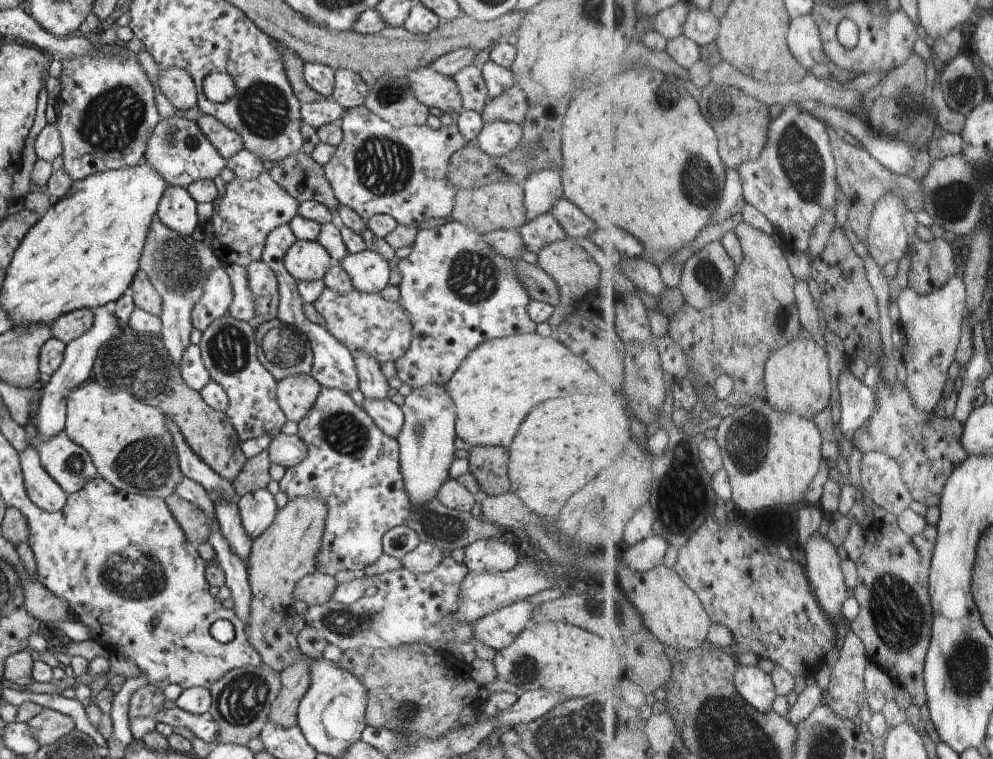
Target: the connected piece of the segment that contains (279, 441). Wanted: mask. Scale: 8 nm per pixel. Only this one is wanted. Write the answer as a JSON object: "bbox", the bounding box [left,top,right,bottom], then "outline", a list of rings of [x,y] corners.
{"bbox":[267,432,307,468],"outline":[[[280,432],[273,436],[267,450],[272,463],[288,468],[302,462],[307,455],[307,444],[298,435]]]}

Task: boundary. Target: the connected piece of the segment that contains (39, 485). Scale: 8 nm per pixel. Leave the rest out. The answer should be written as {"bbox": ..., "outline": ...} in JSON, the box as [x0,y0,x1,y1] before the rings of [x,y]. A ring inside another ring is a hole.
{"bbox":[19,447,68,513],"outline":[[[28,447],[19,453],[19,461],[23,472],[23,487],[28,498],[42,510],[51,513],[60,510],[68,494],[42,468],[38,451]]]}

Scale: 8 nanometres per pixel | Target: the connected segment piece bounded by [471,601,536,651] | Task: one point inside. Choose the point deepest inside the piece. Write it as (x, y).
(498, 629)

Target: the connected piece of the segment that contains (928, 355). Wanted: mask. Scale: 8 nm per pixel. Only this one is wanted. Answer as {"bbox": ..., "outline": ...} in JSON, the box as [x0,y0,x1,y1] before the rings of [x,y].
{"bbox":[897,274,969,414],"outline":[[[963,274],[955,276],[944,288],[929,295],[919,293],[914,287],[908,287],[897,300],[901,311],[900,325],[906,334],[906,350],[903,360],[908,370],[908,381],[906,382],[916,399],[919,407],[926,412],[934,414],[934,410],[940,406],[946,390],[946,382],[950,380],[950,368],[957,361],[957,354],[963,341],[965,326],[967,324],[966,308],[968,308],[969,286]]]}

